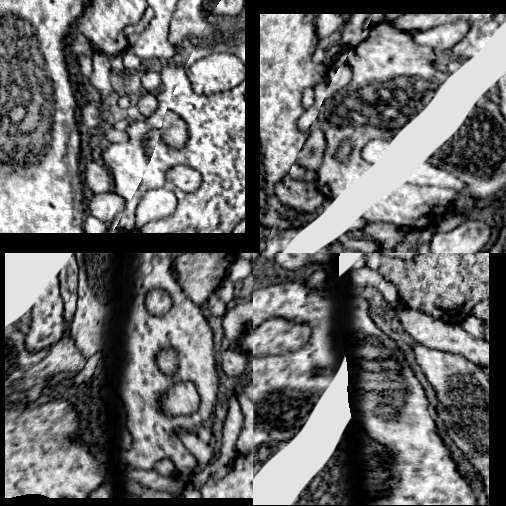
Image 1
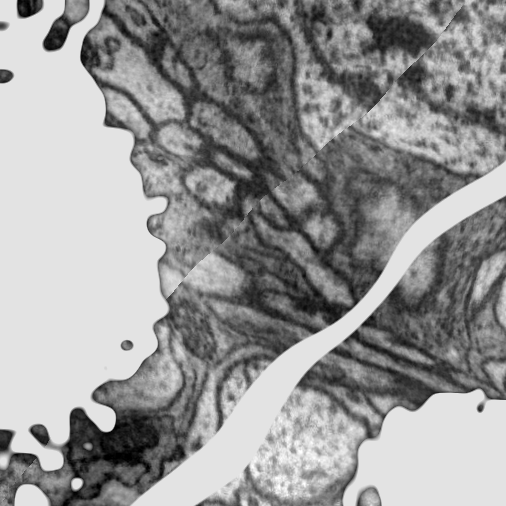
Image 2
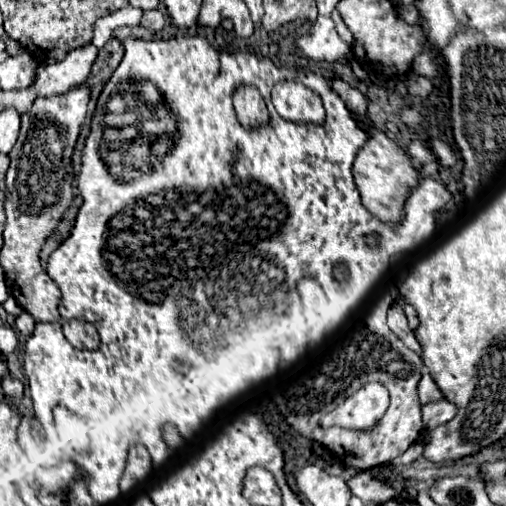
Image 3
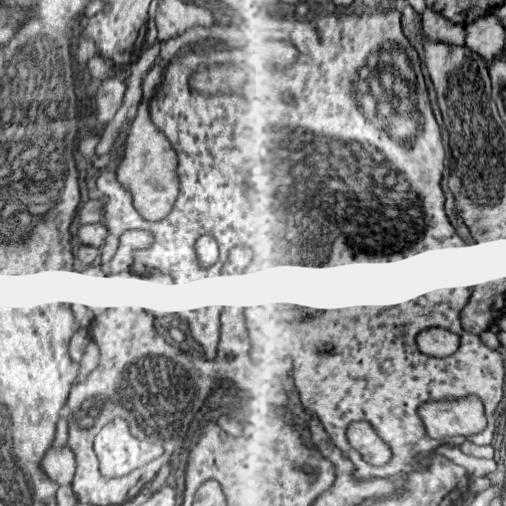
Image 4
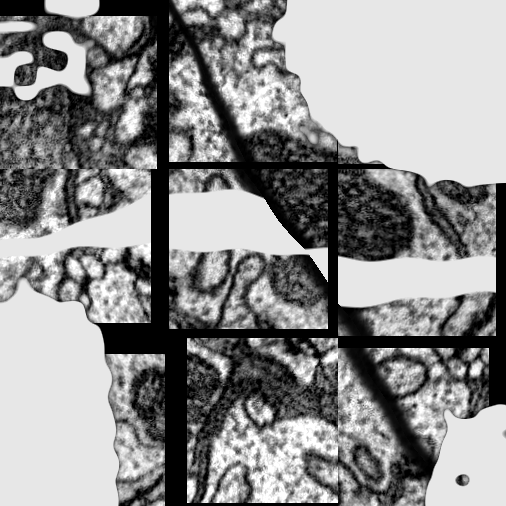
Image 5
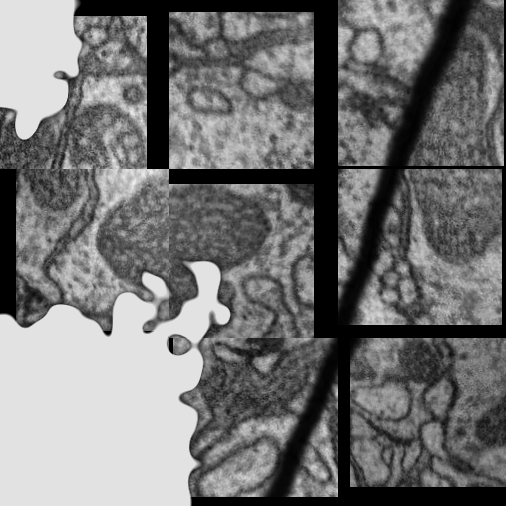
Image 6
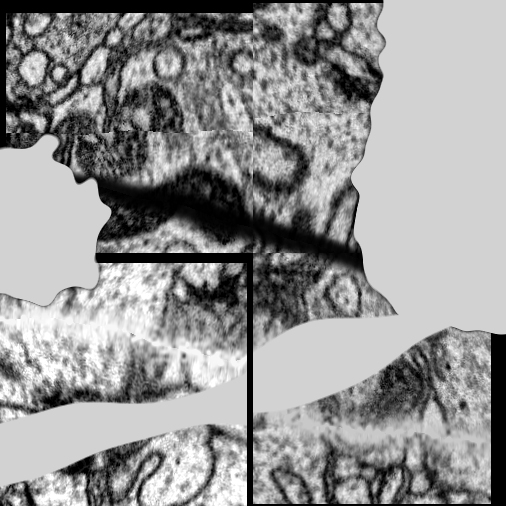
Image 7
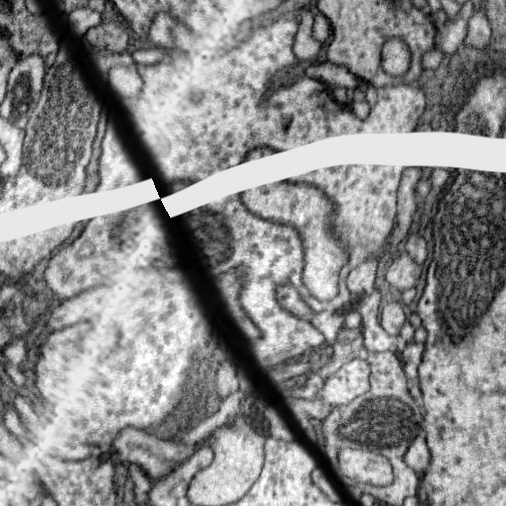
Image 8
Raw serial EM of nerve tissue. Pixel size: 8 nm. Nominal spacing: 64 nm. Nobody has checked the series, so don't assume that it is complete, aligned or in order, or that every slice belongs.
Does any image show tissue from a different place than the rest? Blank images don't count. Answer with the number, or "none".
2

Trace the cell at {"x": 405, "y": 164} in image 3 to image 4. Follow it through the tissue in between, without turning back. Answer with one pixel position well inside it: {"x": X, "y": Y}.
{"x": 149, "y": 164}

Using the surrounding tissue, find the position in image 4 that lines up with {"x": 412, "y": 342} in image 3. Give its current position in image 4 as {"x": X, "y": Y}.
{"x": 75, "y": 380}

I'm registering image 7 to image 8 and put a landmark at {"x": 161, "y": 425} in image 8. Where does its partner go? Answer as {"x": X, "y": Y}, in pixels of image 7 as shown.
{"x": 97, "y": 383}

